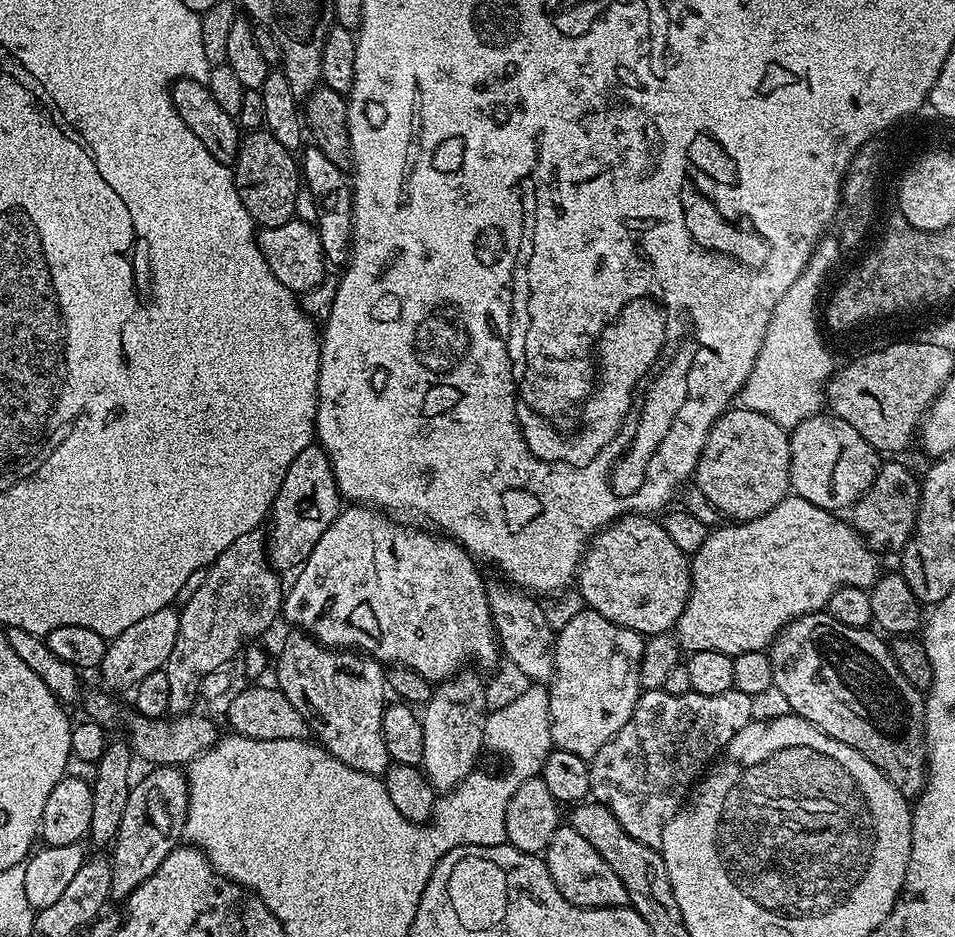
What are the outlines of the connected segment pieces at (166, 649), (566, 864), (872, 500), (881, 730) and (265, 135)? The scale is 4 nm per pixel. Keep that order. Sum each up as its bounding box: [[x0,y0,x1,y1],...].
[[98,606,180,689],[546,826,628,908],[850,463,921,554],[767,610,928,798],[234,130,302,228]]

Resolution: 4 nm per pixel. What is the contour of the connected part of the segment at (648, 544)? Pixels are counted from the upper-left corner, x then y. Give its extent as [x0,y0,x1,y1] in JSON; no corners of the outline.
[578,514,692,636]

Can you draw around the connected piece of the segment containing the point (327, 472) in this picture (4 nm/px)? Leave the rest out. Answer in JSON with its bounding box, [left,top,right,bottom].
[266,442,342,574]

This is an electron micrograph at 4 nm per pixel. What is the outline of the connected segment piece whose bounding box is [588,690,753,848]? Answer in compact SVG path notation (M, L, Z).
M662 690L641 691L630 722L591 758L591 799L606 805L630 838L659 848L666 822L687 801L702 773L728 747L734 734L752 723L751 700L735 690L709 696L694 691L677 696Z

